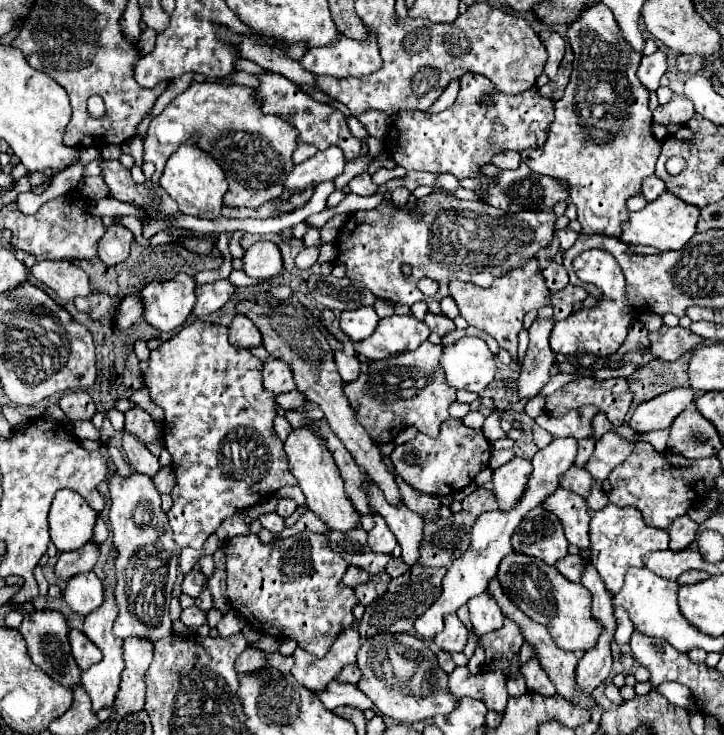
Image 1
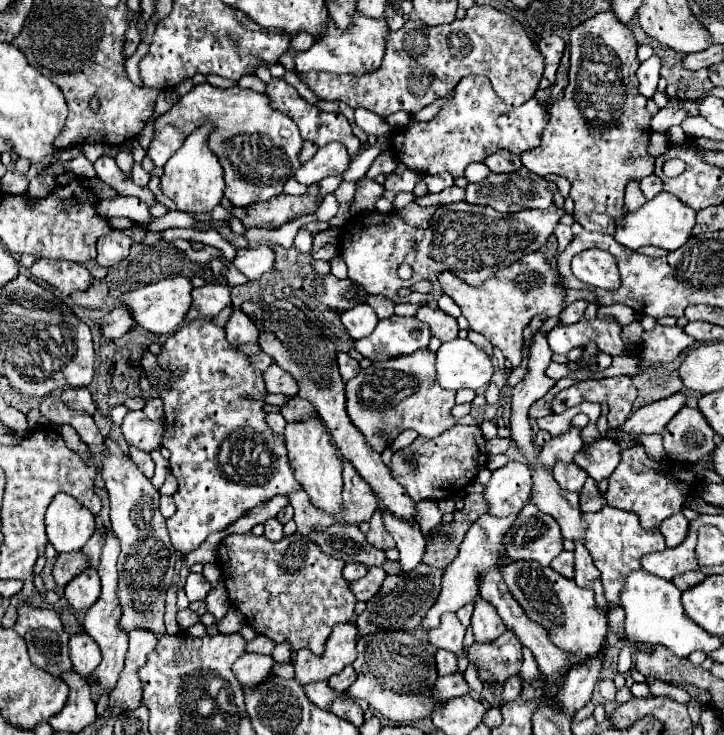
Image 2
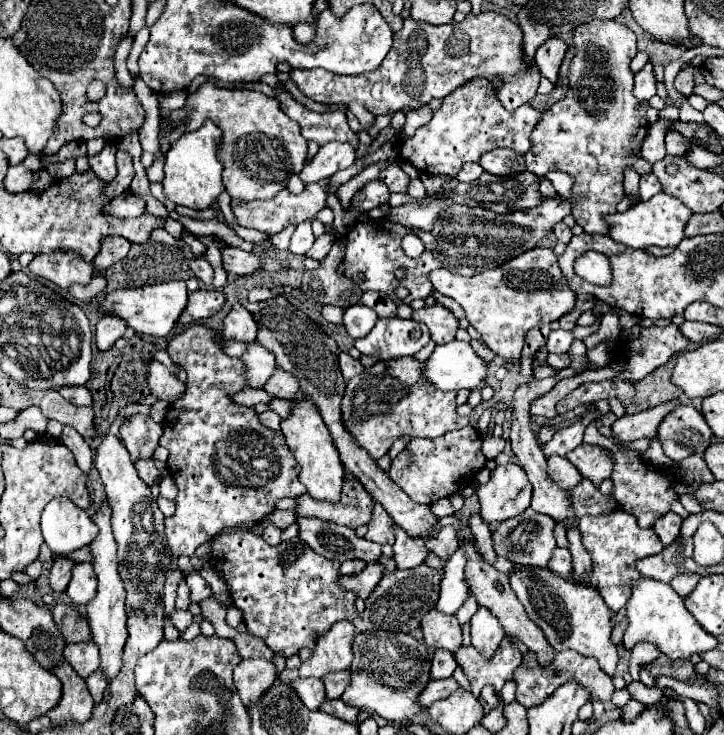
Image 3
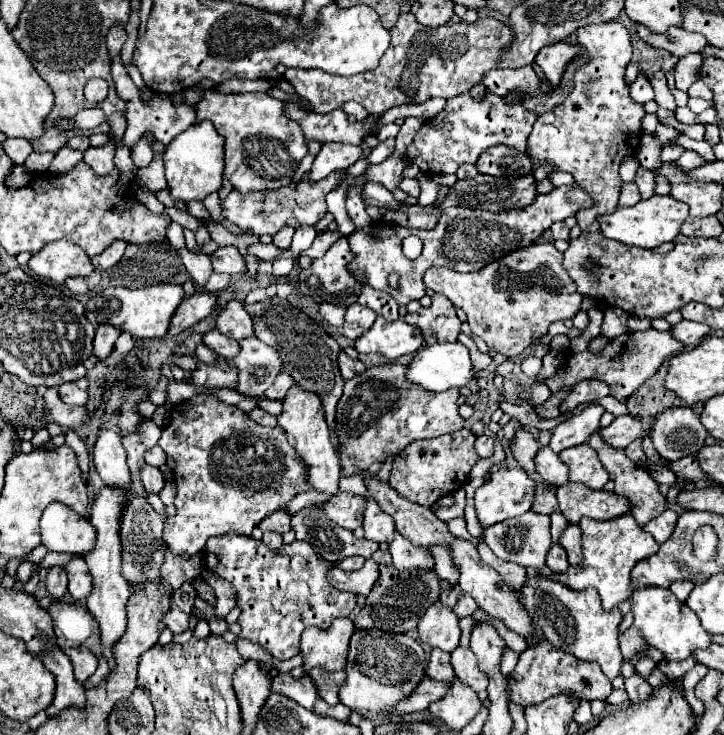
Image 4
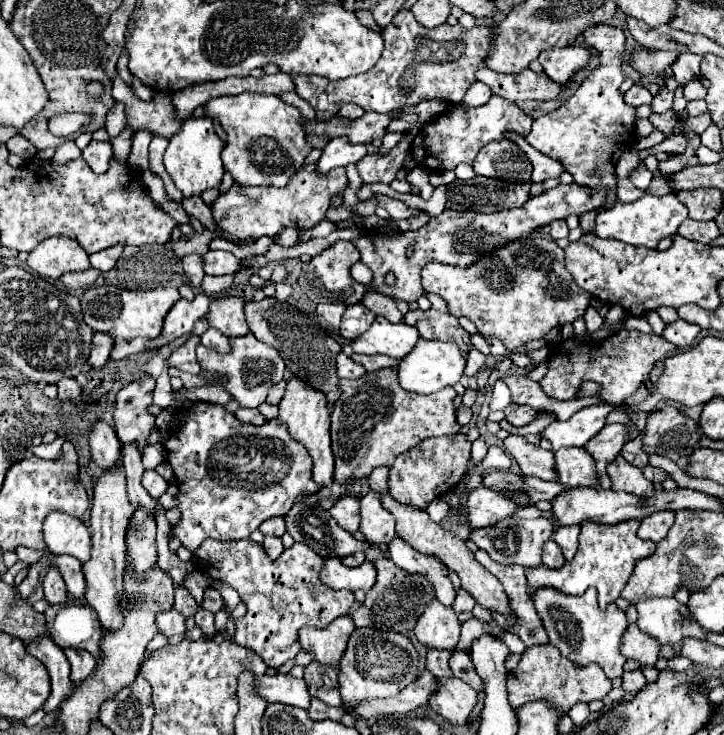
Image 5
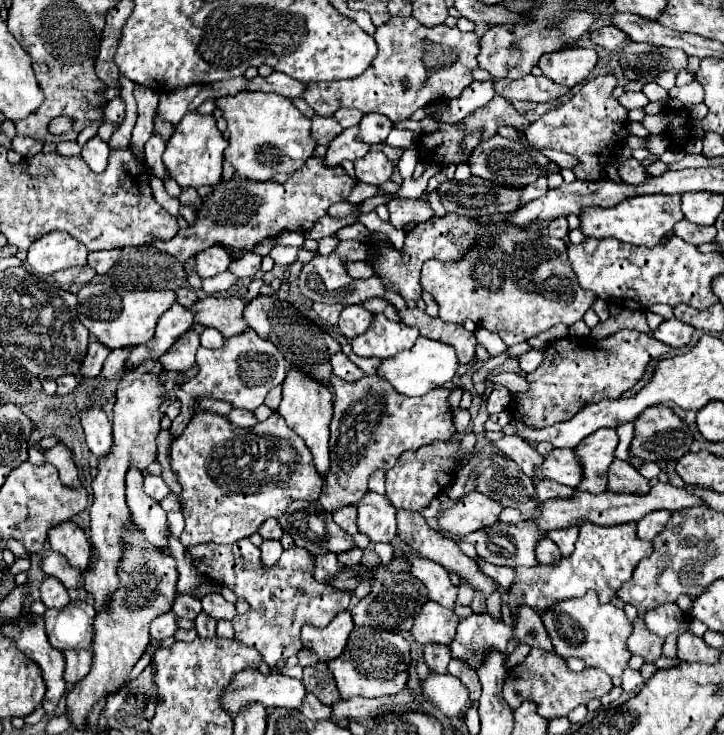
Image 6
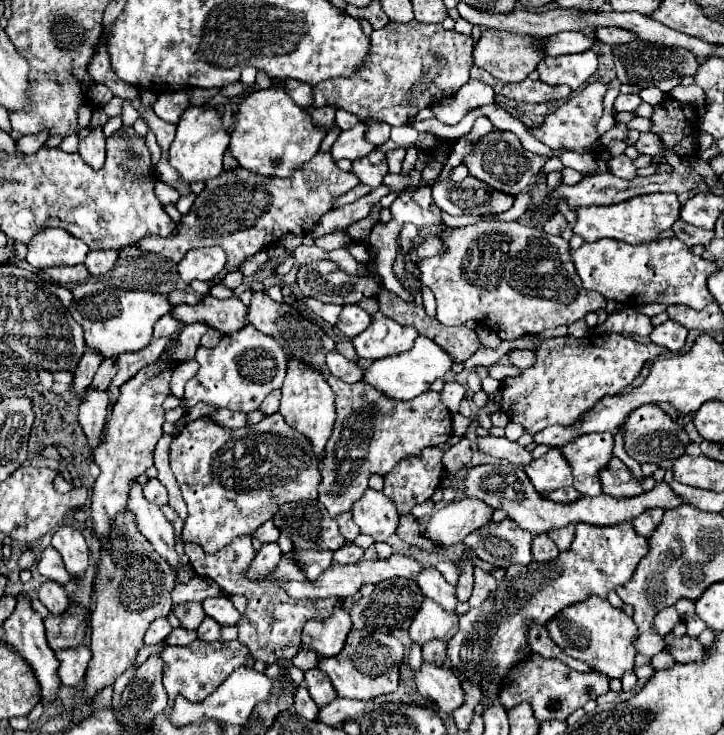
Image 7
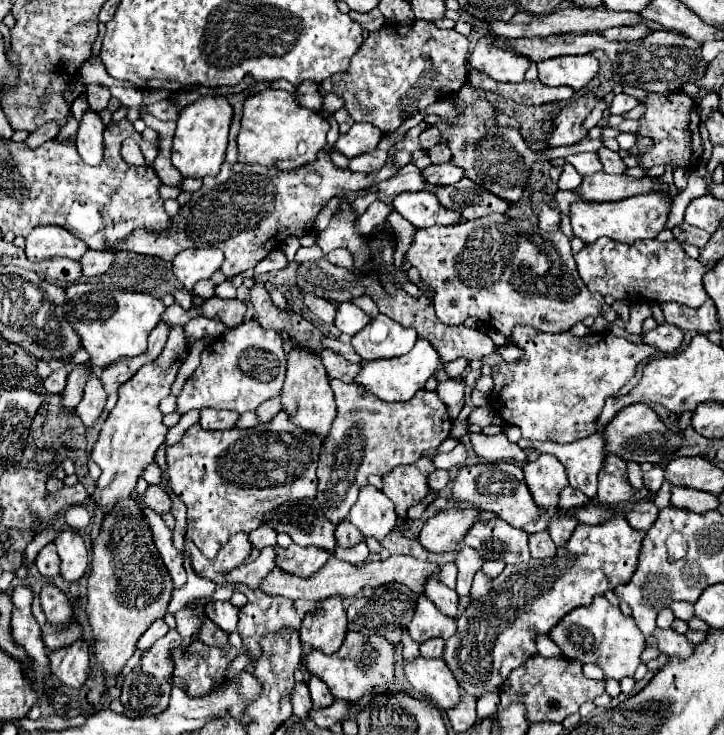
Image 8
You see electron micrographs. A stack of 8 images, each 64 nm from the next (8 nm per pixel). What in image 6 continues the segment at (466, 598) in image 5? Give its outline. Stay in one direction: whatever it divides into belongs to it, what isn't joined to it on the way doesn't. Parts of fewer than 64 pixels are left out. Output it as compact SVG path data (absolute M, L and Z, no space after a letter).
M462 580L460 586L458 586L458 600L456 600L456 604L460 604L460 606L470 606L472 596L474 596L472 586L470 586L466 580Z

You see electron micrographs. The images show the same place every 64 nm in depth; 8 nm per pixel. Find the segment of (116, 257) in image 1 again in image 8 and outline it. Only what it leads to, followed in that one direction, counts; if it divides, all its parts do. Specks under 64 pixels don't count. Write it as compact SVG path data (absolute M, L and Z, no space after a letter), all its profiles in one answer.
M88 250L80 258L82 274L88 276L88 278L100 276L112 266L112 262L114 262L114 252L110 252L110 250Z

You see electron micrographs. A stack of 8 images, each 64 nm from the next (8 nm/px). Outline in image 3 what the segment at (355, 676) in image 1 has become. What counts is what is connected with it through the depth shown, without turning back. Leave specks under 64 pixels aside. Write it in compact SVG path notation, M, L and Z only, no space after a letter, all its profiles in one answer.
M342 670L336 674L328 674L322 678L324 682L324 690L326 690L326 698L328 700L336 700L342 696L344 688L350 684L350 670Z

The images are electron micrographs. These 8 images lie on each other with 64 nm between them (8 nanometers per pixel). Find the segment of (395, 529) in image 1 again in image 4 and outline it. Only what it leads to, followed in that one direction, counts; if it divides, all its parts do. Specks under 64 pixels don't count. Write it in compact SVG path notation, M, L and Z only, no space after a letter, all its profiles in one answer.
M398 532L394 534L394 540L390 544L390 554L392 554L392 562L398 570L408 570L408 568L424 568L424 570L434 570L434 556L432 552L414 546L412 542L408 542L404 536L400 536Z

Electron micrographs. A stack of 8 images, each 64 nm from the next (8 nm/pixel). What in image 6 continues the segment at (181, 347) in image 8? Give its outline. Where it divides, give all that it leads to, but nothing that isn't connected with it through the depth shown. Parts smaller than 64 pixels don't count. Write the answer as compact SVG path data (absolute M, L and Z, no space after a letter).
M142 374L130 384L122 384L116 392L116 404L114 404L114 416L112 416L112 452L108 456L98 458L98 474L92 480L92 490L94 490L94 502L90 506L90 536L92 536L92 546L98 550L98 558L92 560L92 568L84 574L86 582L84 588L94 594L94 608L104 610L108 596L120 586L120 580L116 576L116 568L122 556L122 532L124 526L130 520L130 512L126 506L126 472L130 468L136 468L140 472L146 470L148 464L154 462L156 458L156 438L160 432L160 420L162 412L158 410L162 400L164 400L164 388L158 378L158 374Z

